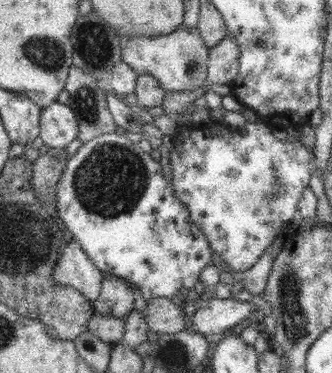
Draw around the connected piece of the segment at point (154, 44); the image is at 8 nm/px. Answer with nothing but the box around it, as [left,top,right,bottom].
[120,24,209,92]

